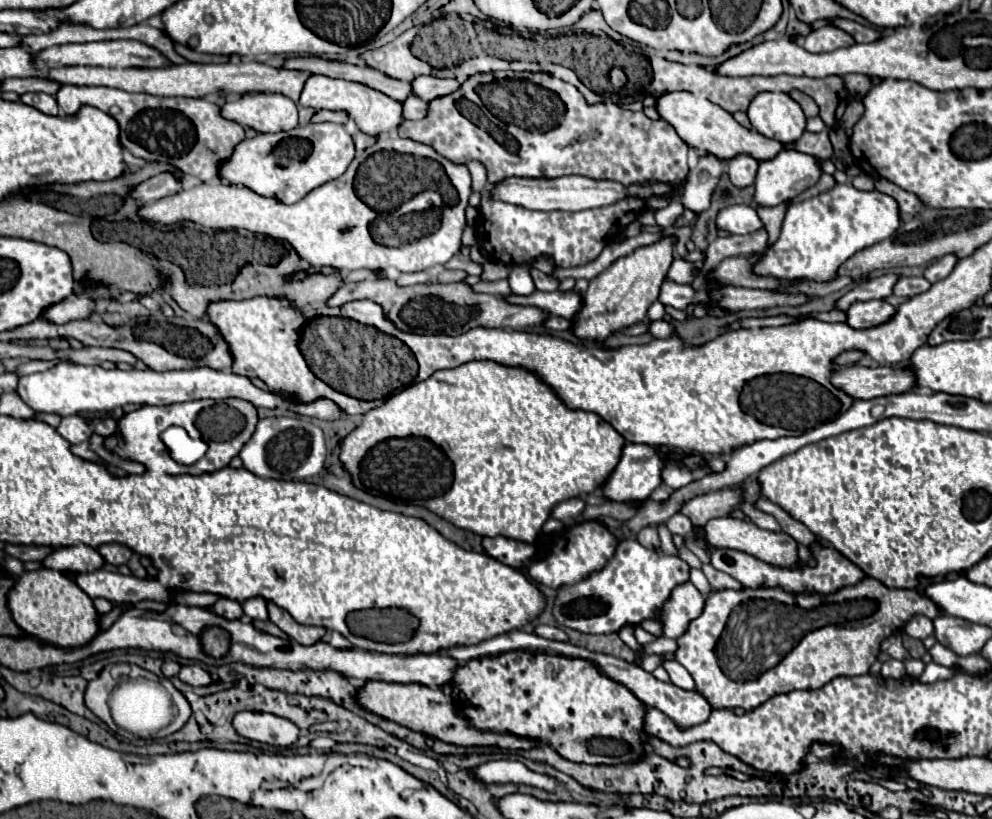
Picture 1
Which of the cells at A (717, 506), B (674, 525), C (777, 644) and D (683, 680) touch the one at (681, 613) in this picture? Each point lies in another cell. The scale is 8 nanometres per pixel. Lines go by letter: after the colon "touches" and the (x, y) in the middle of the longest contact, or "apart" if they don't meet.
A: apart
B: apart
C: touches (692, 619)
D: apart

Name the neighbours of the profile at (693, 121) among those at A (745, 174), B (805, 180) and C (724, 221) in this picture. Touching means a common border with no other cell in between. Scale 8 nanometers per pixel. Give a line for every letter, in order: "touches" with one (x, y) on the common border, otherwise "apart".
A: touches (745, 153)
B: touches (771, 157)
C: apart

